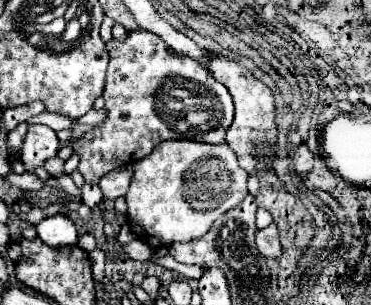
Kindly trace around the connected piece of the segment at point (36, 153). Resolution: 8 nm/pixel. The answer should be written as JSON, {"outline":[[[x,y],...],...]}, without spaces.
{"outline":[[[43,124],[29,126],[25,134],[25,142],[21,146],[23,166],[27,172],[31,172],[37,166],[43,166],[47,158],[57,156],[57,150],[61,148],[61,142],[57,140],[55,132]]]}

